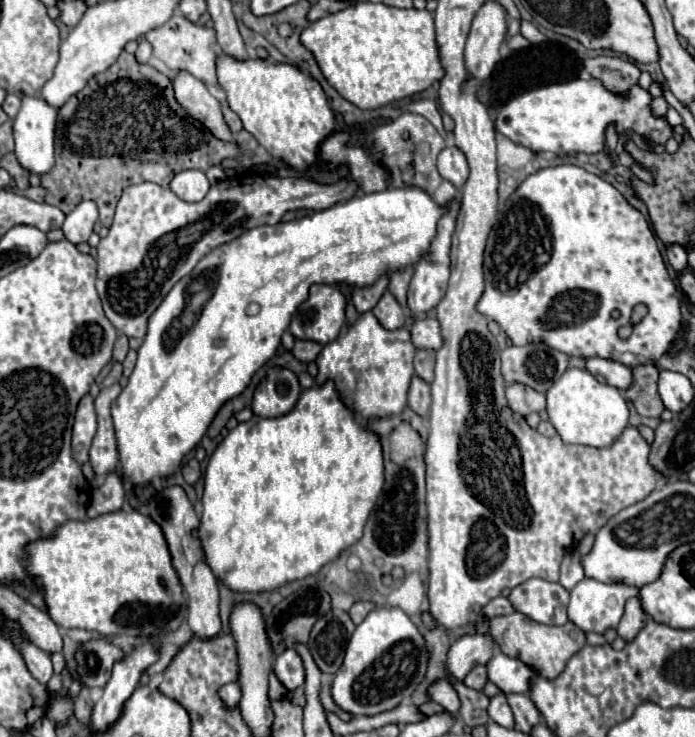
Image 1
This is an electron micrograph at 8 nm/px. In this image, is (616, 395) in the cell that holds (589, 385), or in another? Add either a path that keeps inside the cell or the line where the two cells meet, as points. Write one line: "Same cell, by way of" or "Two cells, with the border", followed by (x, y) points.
Same cell, by way of (592, 392)

